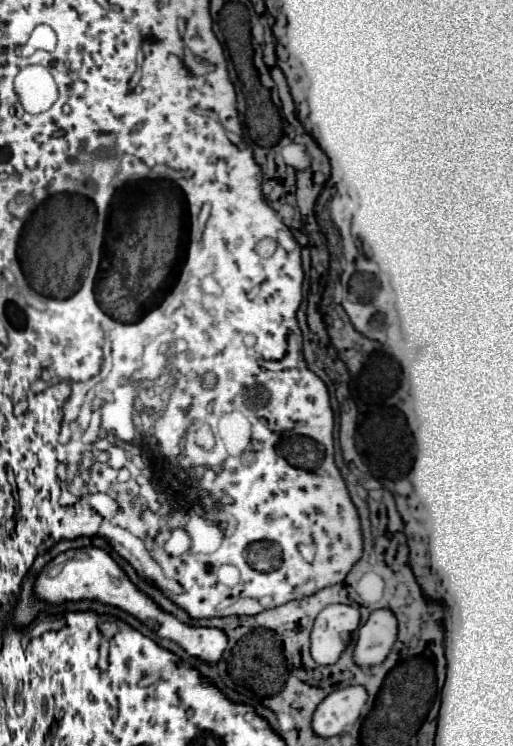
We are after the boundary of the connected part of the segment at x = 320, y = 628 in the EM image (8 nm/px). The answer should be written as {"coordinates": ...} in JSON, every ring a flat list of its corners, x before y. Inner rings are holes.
{"coordinates":[[322,610,313,624,310,635,312,658,322,664,334,664,344,652,350,634,359,627,360,612,351,610]]}

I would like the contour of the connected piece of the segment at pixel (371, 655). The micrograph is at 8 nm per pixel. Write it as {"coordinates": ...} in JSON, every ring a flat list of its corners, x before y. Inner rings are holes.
{"coordinates":[[378,608,358,632,354,660,358,666,380,664,392,650,398,636,398,620,392,610]]}

